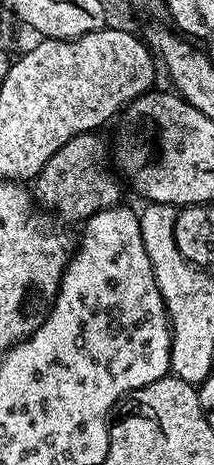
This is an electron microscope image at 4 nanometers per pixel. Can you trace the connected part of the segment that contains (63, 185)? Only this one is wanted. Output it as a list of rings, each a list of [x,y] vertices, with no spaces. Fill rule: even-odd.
[[[89,131],[72,137],[68,145],[56,149],[56,153],[48,157],[44,169],[38,174],[38,178],[33,180],[32,187],[36,192],[37,202],[47,212],[57,216],[63,224],[81,224],[96,213],[119,206],[123,202],[123,180],[112,166],[112,151],[107,140],[105,143],[100,136],[101,134]]]

